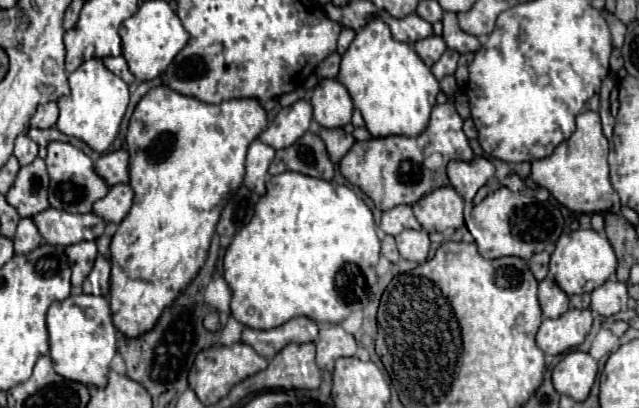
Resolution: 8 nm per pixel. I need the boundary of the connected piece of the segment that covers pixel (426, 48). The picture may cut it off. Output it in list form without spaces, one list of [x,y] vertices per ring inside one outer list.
[[[432,34],[432,36],[424,38],[424,40],[418,40],[416,46],[414,46],[414,50],[416,50],[418,56],[424,60],[426,66],[432,66],[432,64],[434,64],[436,60],[440,60],[440,56],[444,54],[446,42],[444,42],[442,36]]]

